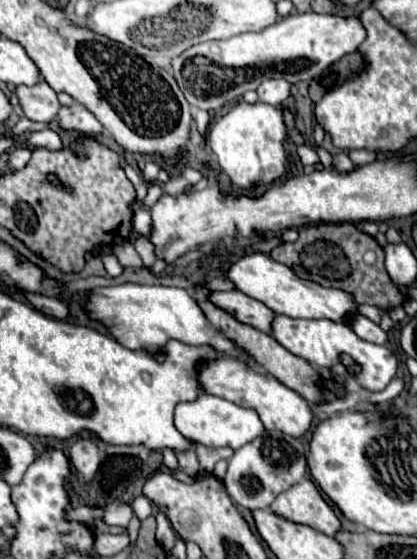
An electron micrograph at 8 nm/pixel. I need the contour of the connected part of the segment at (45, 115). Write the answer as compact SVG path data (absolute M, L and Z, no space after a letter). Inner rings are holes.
M36 83L34 87L26 87L26 85L18 85L16 87L16 97L22 105L24 117L28 117L30 121L54 121L60 109L56 91L46 83Z

